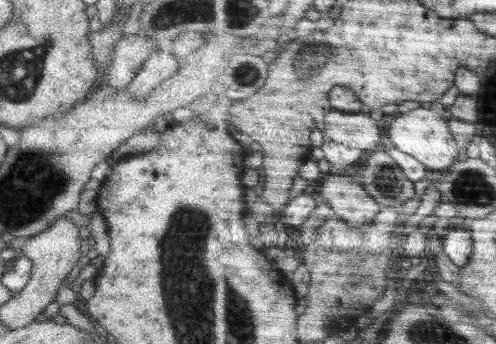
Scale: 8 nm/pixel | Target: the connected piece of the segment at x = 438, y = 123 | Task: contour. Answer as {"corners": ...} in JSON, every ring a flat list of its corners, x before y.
{"corners":[[423,107,394,117,395,123,391,129,391,139,397,149,411,153,425,163,429,170,449,169,456,163,461,151,450,127,449,117,442,117,435,110]]}

